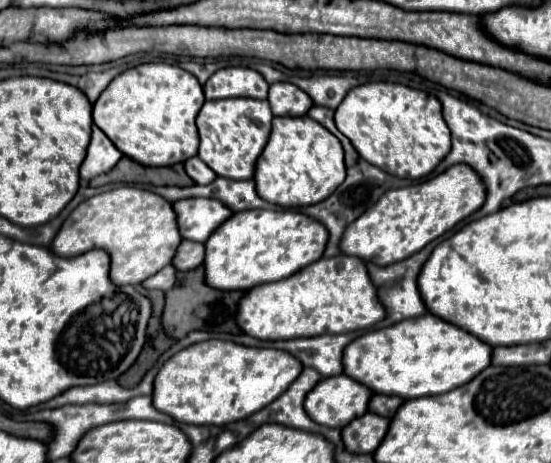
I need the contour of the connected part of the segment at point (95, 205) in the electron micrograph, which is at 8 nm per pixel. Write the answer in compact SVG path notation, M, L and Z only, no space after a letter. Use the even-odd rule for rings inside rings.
M122 186L84 200L64 220L50 248L58 256L78 256L92 248L106 248L106 252L112 258L112 282L116 282L118 286L134 286L168 266L180 242L182 236L178 230L178 220L172 202L164 200L162 196L150 190Z

